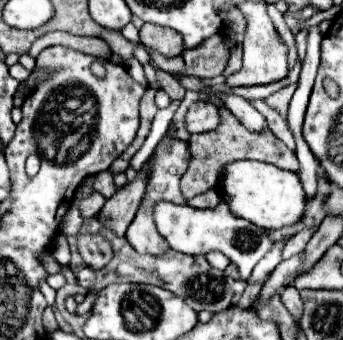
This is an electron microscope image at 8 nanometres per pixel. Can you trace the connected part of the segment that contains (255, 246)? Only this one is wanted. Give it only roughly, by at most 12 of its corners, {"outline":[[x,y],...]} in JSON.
{"outline":[[220,202],[214,210],[154,206],[168,246],[224,252],[248,280],[272,248],[264,230]]}

